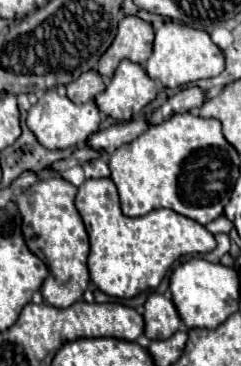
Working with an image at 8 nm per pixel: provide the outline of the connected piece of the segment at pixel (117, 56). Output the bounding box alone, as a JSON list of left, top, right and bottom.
[97,16,153,80]

